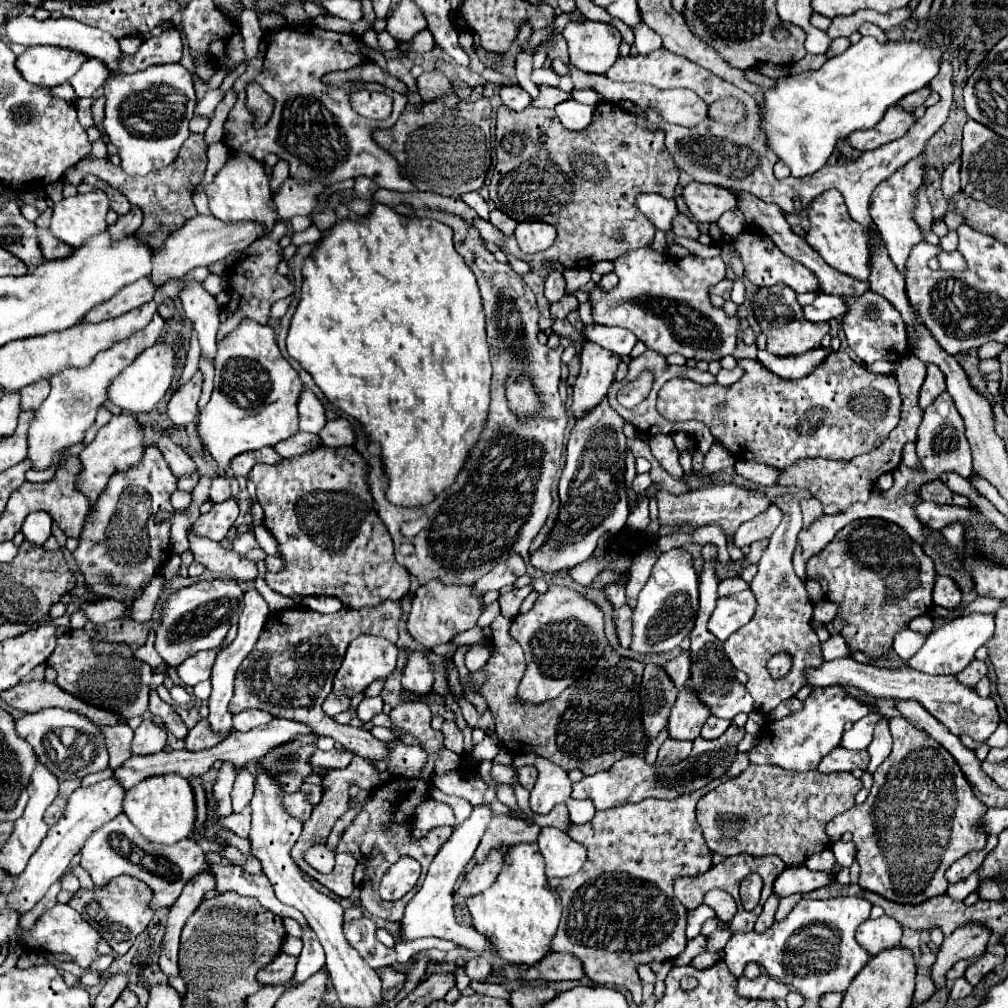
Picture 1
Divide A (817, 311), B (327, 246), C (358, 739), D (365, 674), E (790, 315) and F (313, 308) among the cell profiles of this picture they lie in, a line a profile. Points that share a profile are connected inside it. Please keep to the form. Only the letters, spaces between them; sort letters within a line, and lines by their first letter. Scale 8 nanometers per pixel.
A
B F
C
D
E

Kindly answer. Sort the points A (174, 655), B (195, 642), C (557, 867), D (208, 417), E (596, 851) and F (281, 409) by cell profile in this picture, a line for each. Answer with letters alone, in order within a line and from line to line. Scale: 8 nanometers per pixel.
A B
C
D F
E

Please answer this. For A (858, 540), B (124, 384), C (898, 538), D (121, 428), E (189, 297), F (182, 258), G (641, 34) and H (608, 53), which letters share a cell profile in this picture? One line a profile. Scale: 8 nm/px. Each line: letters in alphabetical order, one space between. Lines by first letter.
A C
B
D
E
F
G
H

